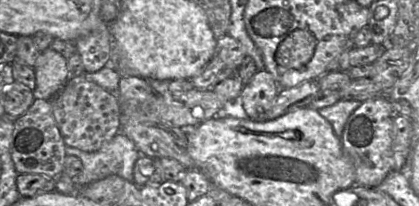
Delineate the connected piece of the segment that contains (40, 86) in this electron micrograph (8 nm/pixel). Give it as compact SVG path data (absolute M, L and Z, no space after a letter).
M49 47L39 52L33 68L36 83L35 98L52 99L70 78L67 60Z

